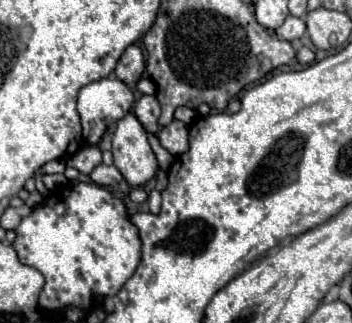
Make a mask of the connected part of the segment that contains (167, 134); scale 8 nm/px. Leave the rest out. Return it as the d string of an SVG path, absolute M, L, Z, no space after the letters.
M174 120L160 128L158 140L172 156L180 156L188 150L188 126L180 120Z

